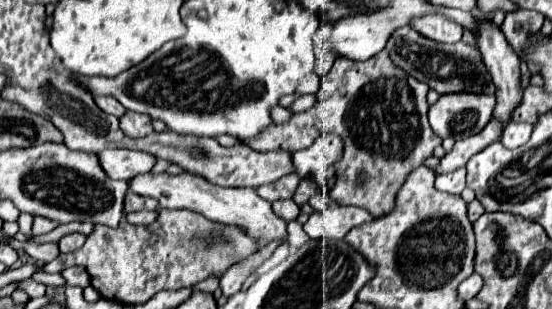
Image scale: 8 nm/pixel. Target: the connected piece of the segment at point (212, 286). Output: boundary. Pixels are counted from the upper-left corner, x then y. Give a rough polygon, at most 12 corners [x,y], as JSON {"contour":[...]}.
{"contour":[[219,277],[203,279],[193,287],[197,291],[215,293]]}

